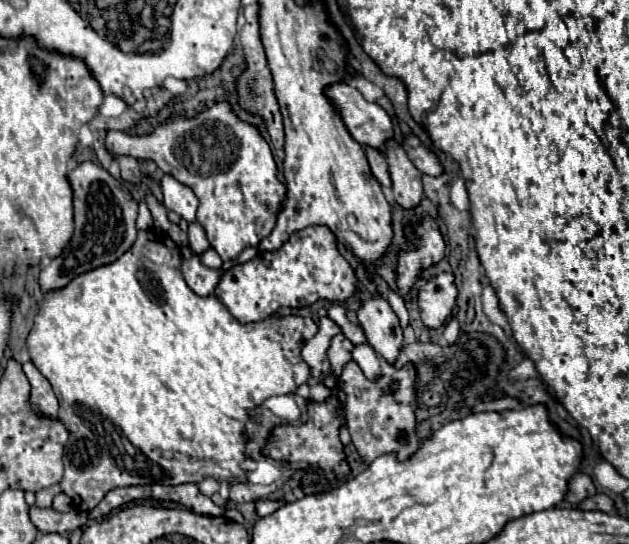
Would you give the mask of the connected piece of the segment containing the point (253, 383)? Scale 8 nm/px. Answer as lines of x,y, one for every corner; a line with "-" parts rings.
149,229
139,231
139,237
135,245
121,257
117,263
111,263
109,267
99,267
97,271
89,271
85,275
79,275
65,287
65,291
51,291
49,295
43,295
41,311
35,317
35,325
29,333
27,347
33,365
49,379
57,399
59,399
59,419
65,423
69,431
69,441
65,445
63,453
63,465
65,475
57,485
45,487
35,493
35,507
49,509
51,501
57,493
65,493
73,499
75,509
89,513
95,509
101,499
117,487
131,487
131,485
183,485
183,483
199,483
207,477
215,481
227,481
227,483
247,483
249,471
241,469
241,463
245,457
245,425
251,421
251,411
259,409
269,397
273,395
293,395
299,385
307,383
311,377
311,367
301,359
301,343
315,337
317,323
309,317
285,317
285,319
265,319
257,323
243,325
239,323
229,309
219,301
217,295
199,297
195,295
181,275
181,253
179,247
169,239
167,233
161,229

